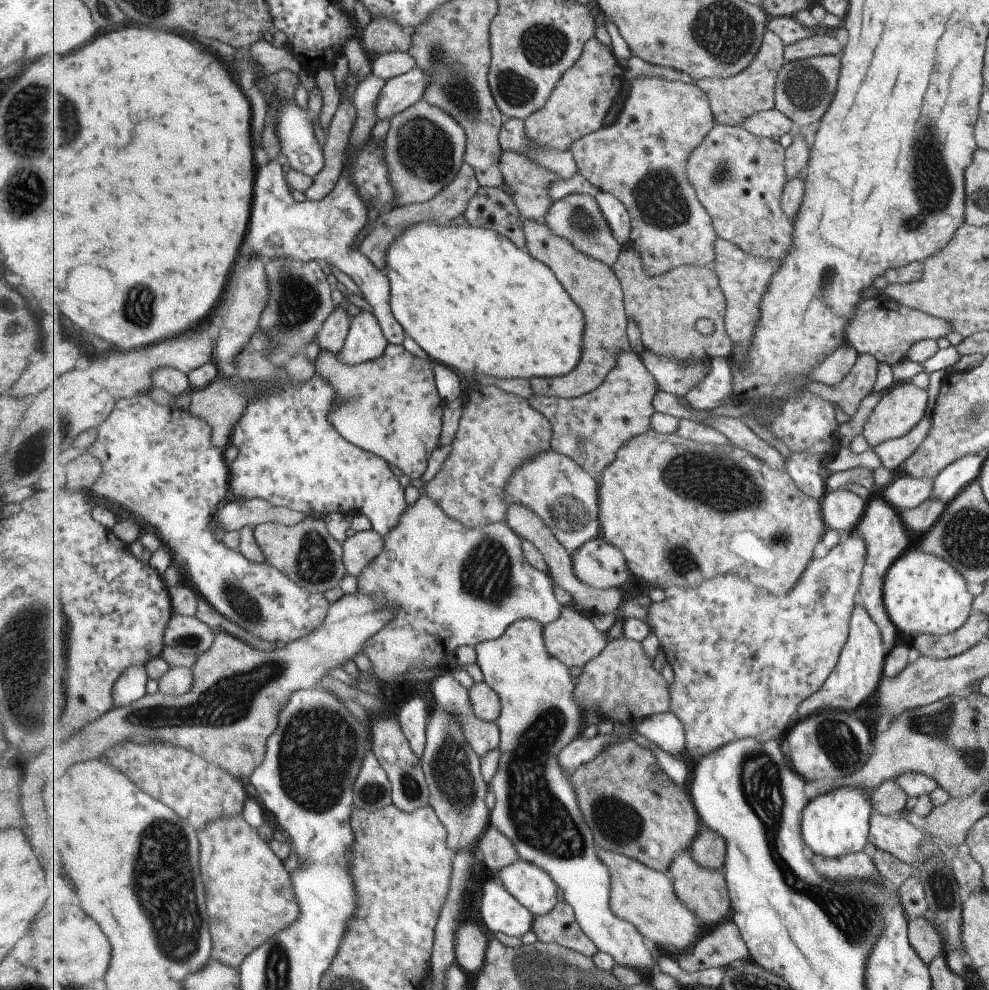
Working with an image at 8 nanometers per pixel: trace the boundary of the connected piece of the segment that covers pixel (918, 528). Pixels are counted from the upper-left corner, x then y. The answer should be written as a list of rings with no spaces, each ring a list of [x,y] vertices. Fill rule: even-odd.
[[[925,499],[921,504],[899,512],[907,532],[924,534],[942,515],[946,504],[939,499]]]

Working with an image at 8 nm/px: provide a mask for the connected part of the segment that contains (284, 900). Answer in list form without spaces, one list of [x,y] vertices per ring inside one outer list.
[[[243,814],[211,821],[208,827],[197,831],[201,844],[201,874],[207,888],[213,958],[240,967],[254,950],[299,920],[301,908],[295,898],[293,878],[283,860],[271,850],[271,846],[259,836],[257,827],[249,824]]]

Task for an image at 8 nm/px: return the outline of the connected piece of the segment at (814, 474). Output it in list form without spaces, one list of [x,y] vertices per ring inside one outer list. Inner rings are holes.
[[[792,453],[788,460],[787,472],[804,493],[821,500],[825,494],[824,482],[819,476],[821,467],[825,467],[825,463],[821,463],[817,457],[805,453]]]

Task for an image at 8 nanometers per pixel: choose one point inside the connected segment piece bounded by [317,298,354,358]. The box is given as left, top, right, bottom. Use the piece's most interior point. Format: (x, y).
(332, 336)

